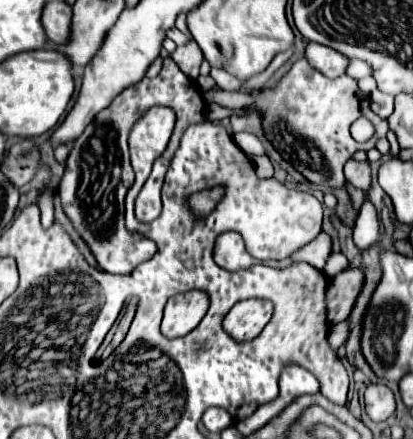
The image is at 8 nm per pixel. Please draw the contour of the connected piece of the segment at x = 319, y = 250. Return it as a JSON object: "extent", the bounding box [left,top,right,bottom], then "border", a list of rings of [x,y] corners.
{"extent":[287,233,331,267],"border":[[[319,233],[311,243],[307,243],[303,249],[299,249],[297,253],[293,253],[291,257],[287,257],[289,263],[309,263],[313,267],[325,267],[327,259],[329,259],[329,251],[331,251],[331,239],[325,233]]]}

